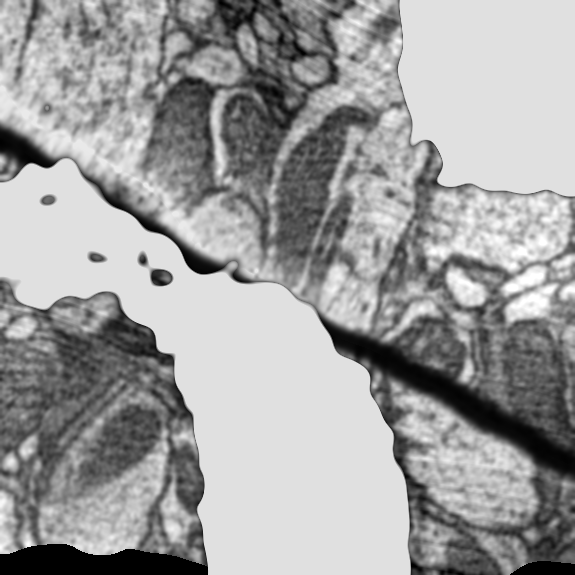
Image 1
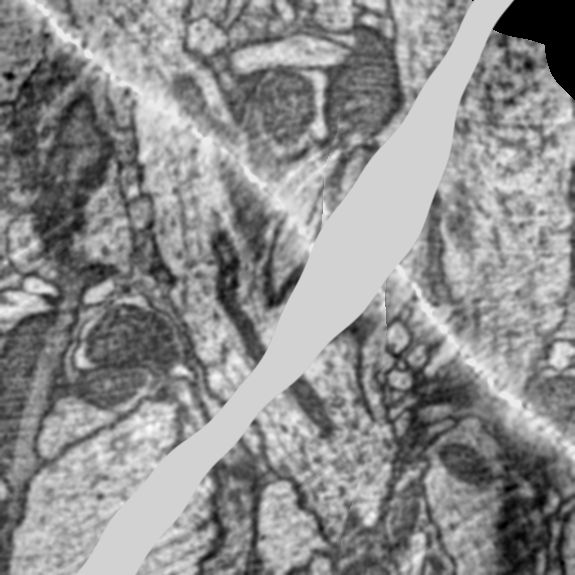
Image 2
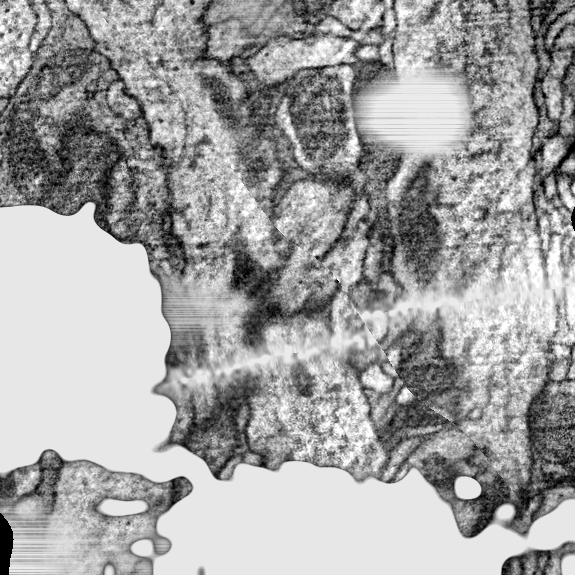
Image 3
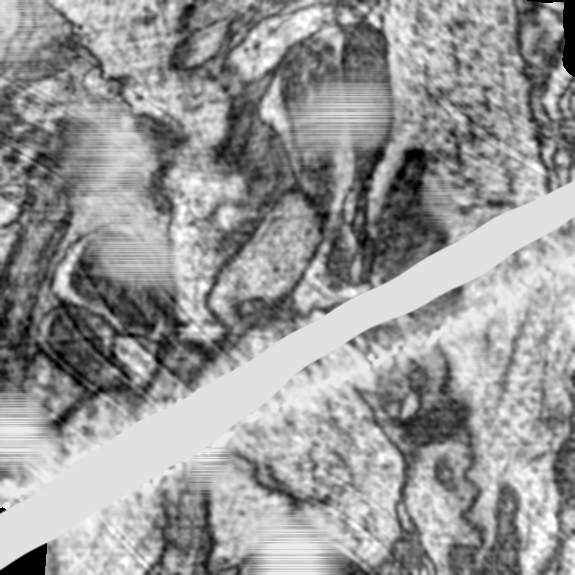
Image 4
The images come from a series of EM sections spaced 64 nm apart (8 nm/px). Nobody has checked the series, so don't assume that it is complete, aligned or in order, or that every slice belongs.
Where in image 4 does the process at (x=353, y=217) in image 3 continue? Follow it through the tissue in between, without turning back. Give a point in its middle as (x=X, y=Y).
(x=349, y=211)

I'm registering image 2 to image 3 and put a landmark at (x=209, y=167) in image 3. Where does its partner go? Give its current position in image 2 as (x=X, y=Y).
(x=190, y=185)

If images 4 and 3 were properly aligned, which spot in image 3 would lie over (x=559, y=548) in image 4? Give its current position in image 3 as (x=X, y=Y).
(x=533, y=499)

